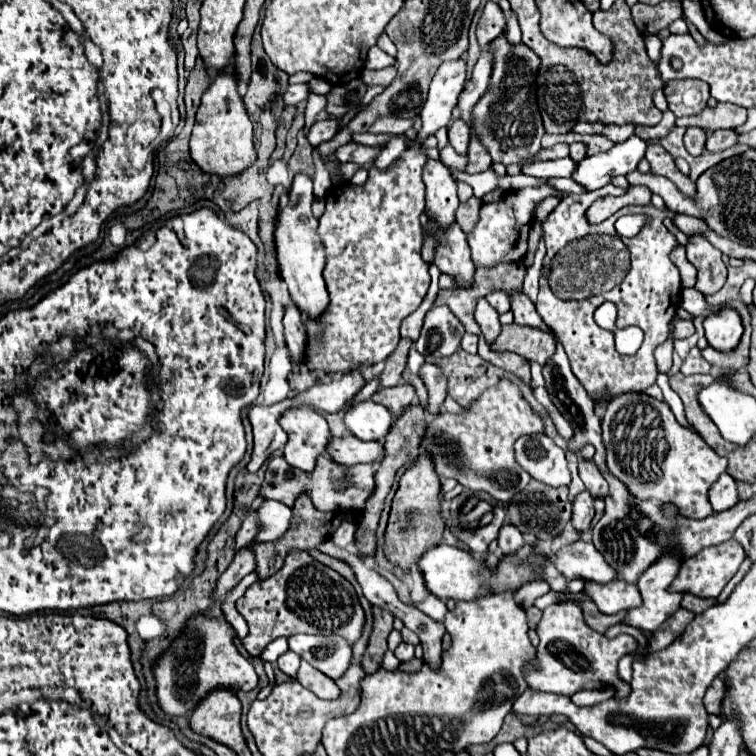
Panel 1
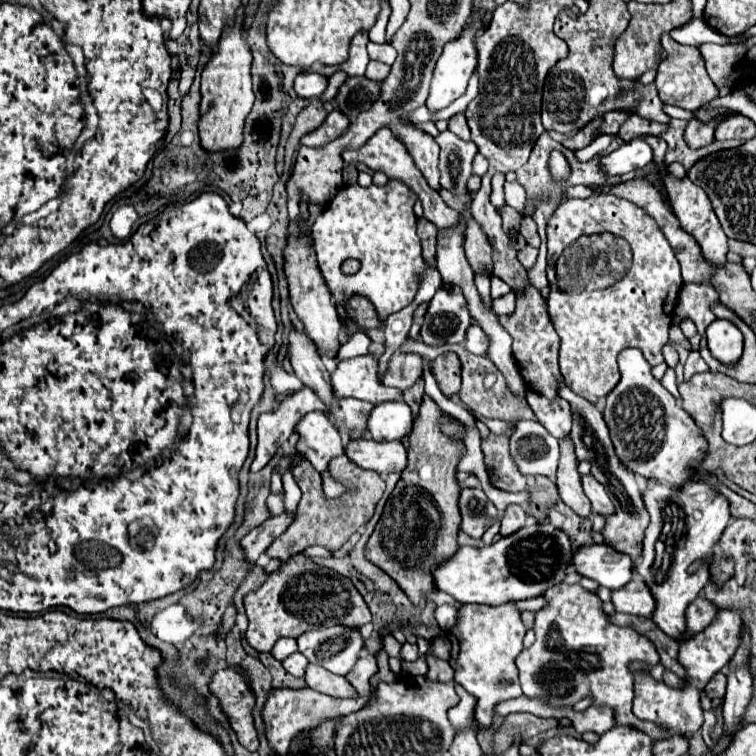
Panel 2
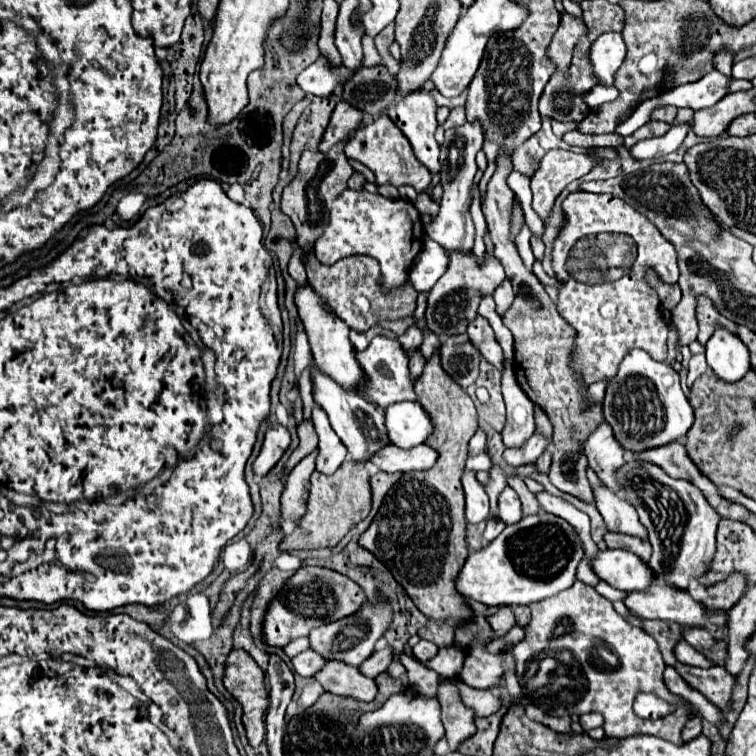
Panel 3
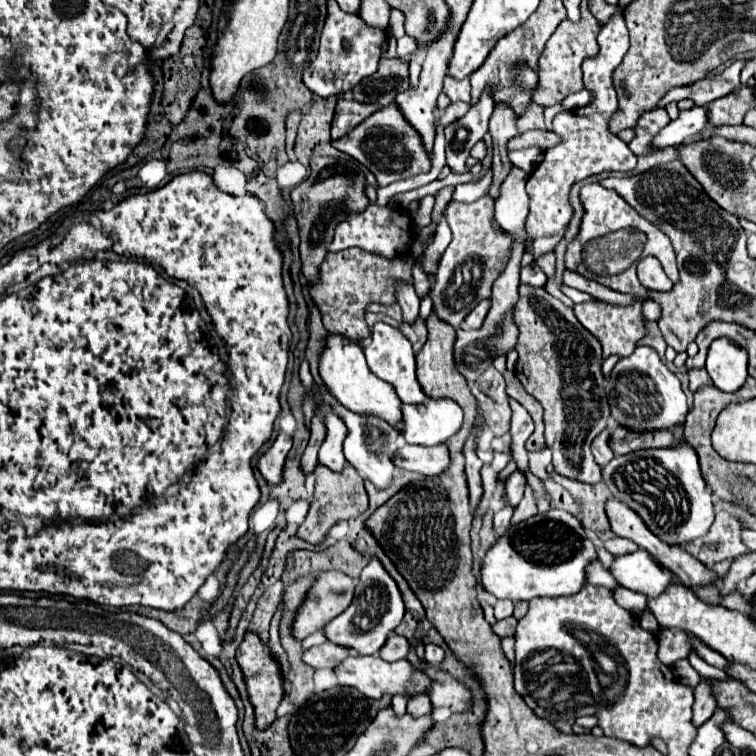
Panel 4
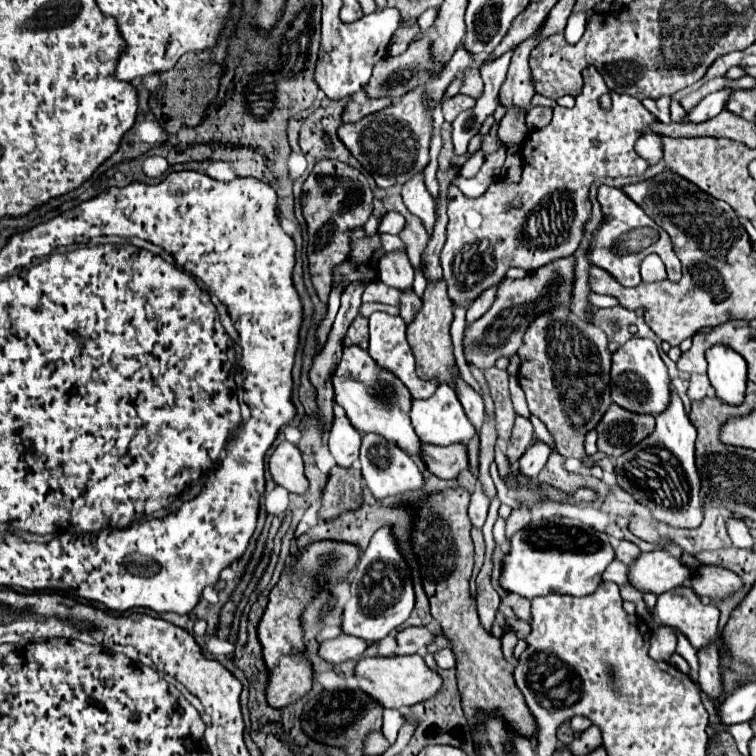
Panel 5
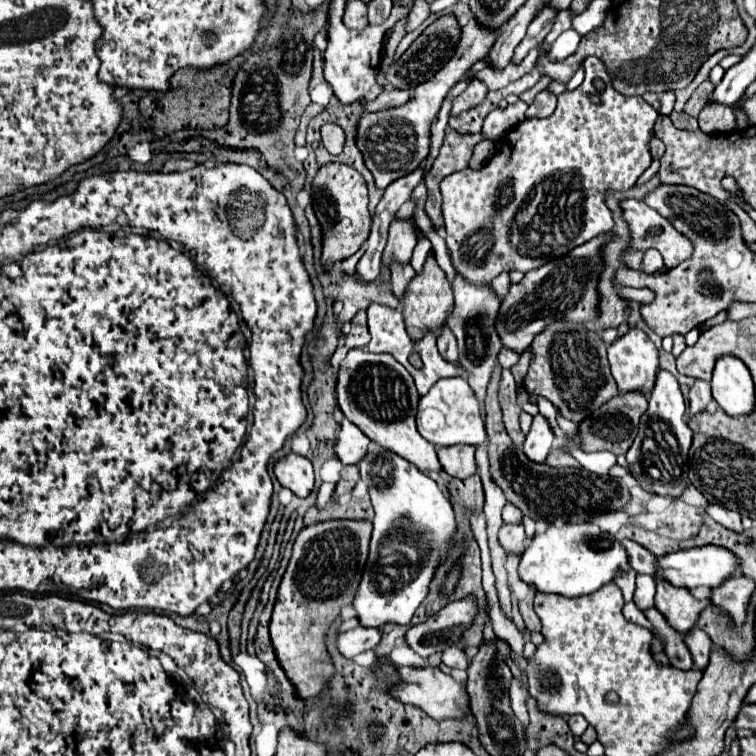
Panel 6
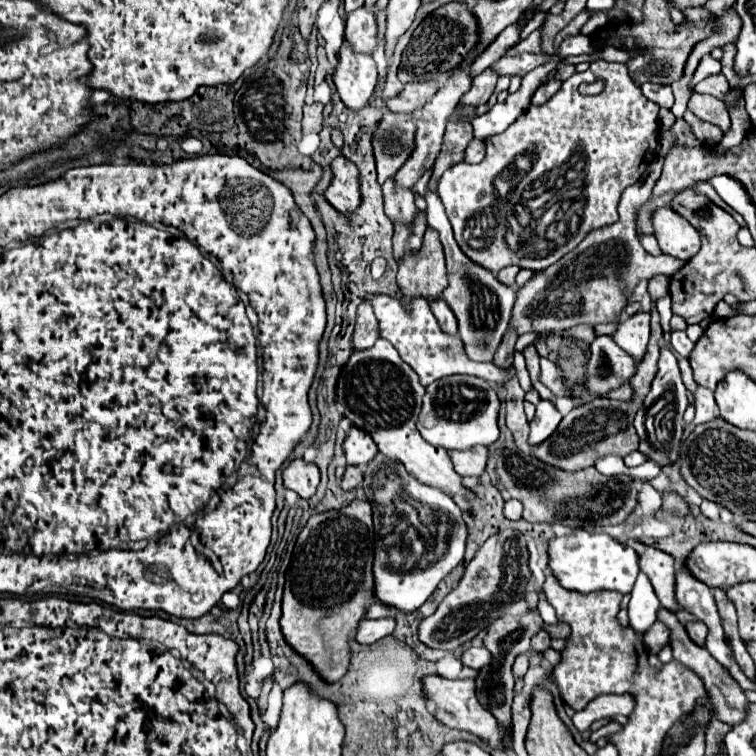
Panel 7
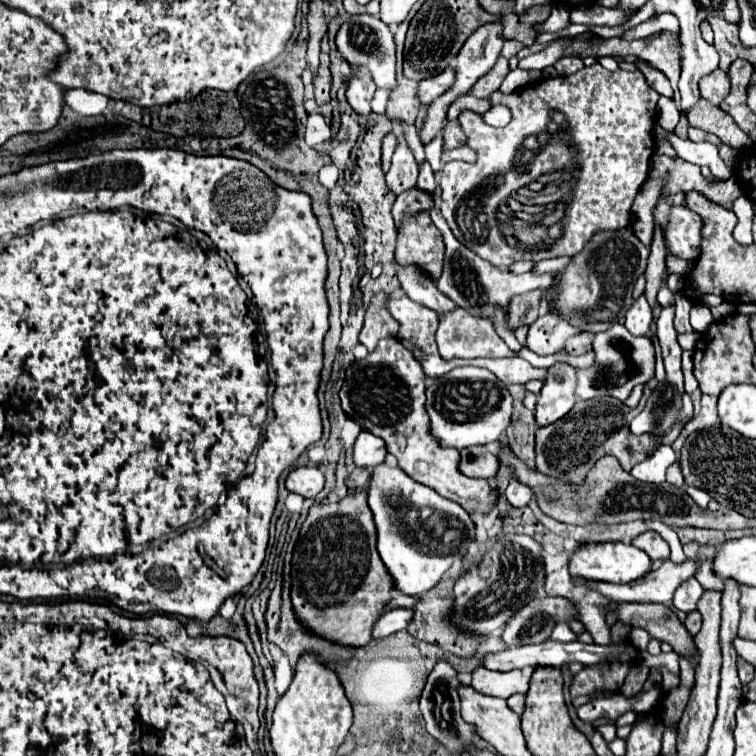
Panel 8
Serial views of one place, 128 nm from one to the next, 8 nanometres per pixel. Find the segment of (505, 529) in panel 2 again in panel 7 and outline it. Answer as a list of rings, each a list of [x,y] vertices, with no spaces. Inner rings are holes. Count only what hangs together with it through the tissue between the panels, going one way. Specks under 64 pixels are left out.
[[[540,400],[536,406],[536,416],[530,422],[530,444],[540,444],[540,440],[546,440],[562,420],[562,414],[550,400]]]

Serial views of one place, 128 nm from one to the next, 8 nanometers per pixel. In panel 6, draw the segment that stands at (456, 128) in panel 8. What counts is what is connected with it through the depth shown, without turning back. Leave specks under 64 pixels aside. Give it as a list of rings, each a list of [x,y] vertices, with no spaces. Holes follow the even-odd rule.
[[[446,128],[444,134],[444,144],[440,148],[438,158],[434,160],[432,168],[428,170],[424,182],[428,188],[428,200],[426,200],[426,212],[432,220],[432,224],[438,228],[438,224],[442,224],[440,218],[440,190],[438,184],[444,176],[448,176],[454,170],[464,170],[468,168],[468,160],[472,154],[472,148],[482,140],[480,134],[460,134],[452,128]]]

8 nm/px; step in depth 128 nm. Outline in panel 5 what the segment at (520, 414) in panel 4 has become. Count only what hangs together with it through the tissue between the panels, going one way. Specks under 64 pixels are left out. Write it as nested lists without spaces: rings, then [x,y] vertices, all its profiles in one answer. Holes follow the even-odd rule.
[[[510,376],[510,394],[512,394],[512,402],[514,402],[514,410],[516,410],[516,414],[530,416],[530,410],[528,410],[526,400],[524,400],[524,392],[522,392],[520,382],[518,382],[516,376]]]

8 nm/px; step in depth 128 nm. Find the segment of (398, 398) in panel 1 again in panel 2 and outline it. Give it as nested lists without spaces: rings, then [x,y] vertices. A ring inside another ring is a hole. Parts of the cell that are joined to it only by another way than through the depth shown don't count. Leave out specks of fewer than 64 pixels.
[[[394,352],[388,362],[388,370],[384,372],[382,382],[402,388],[402,390],[410,388],[410,384],[414,384],[414,380],[422,374],[422,366],[424,366],[424,360],[420,354]]]

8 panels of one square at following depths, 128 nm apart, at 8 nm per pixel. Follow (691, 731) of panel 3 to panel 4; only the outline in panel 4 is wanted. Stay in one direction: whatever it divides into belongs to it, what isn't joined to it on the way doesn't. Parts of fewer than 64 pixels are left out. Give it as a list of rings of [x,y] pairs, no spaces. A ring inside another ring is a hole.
[[[702,680],[696,686],[696,702],[694,702],[694,724],[704,724],[706,718],[716,710],[716,698],[712,694],[712,680]]]

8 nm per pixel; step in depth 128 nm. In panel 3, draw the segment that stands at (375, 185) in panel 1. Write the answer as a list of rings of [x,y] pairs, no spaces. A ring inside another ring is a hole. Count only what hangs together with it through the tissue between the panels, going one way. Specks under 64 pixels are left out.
[[[366,190],[342,192],[330,210],[330,222],[324,234],[314,244],[314,256],[322,264],[334,264],[336,260],[352,254],[368,254],[380,262],[384,290],[396,288],[408,278],[408,268],[422,248],[424,224],[418,210],[408,200],[388,200],[380,194]]]

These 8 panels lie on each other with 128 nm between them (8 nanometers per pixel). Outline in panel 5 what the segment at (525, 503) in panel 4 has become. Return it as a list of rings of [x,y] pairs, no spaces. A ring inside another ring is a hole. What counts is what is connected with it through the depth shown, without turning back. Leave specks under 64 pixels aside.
[[[524,504],[516,510],[512,510],[512,514],[506,520],[506,538],[512,538],[516,532],[526,528],[528,522],[530,522],[530,510]]]

